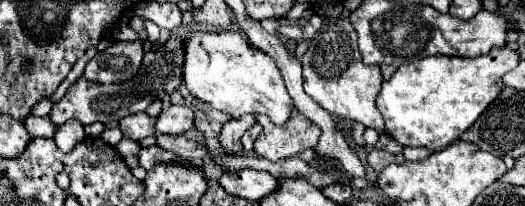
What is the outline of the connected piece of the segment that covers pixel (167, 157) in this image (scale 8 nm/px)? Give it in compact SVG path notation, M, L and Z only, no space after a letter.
M153 145L153 147L147 147L147 149L141 149L141 153L137 155L139 157L139 165L145 167L145 169L153 169L157 163L177 163L177 155L171 153L171 151L165 151L161 149L159 145Z

